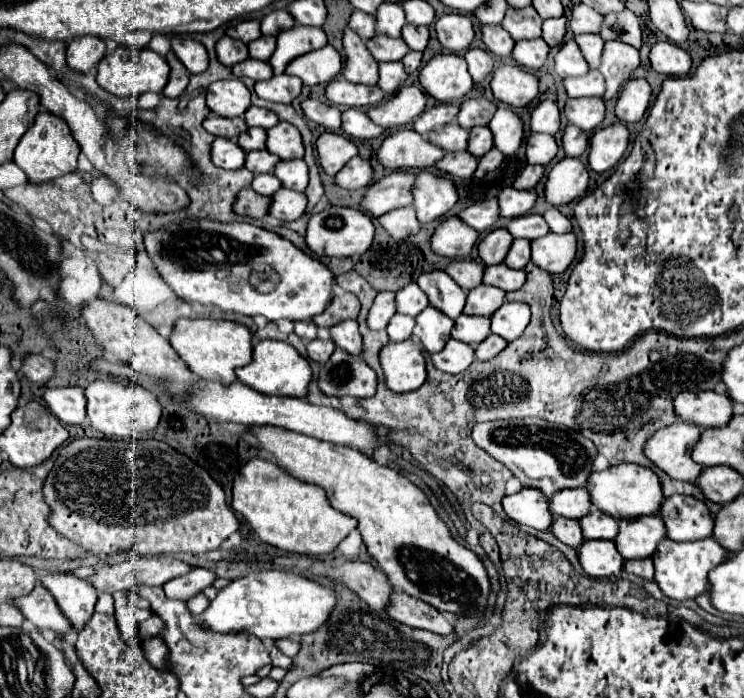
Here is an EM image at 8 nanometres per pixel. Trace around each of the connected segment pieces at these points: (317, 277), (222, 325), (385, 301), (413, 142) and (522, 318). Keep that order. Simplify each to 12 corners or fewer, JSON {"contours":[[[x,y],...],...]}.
{"contours":[[[250,223],[144,233],[186,303],[302,321],[332,301],[328,267]],[[178,319],[168,337],[188,369],[230,385],[252,361],[234,321]],[[394,293],[376,295],[368,311],[368,327],[372,331],[386,329],[396,313]],[[414,129],[390,133],[376,159],[386,169],[426,169],[444,151]],[[504,303],[490,321],[492,333],[514,341],[530,321],[526,303]]]}

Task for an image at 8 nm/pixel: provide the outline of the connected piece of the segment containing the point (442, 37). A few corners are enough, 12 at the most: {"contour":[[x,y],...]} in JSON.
{"contour":[[466,15],[438,19],[436,37],[450,53],[466,51],[474,37]]}

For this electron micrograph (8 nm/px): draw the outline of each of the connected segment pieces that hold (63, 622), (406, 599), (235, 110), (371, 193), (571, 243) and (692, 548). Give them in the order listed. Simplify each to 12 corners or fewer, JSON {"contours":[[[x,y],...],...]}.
{"contours":[[[40,583],[12,599],[24,619],[68,637],[72,625]],[[392,593],[386,613],[426,631],[452,633],[438,609],[406,593]],[[240,79],[208,87],[206,105],[224,117],[242,117],[250,91]],[[392,171],[366,189],[360,209],[380,217],[412,205],[416,173]],[[574,233],[530,241],[532,261],[562,273],[576,257]],[[712,537],[660,541],[654,581],[674,599],[696,599],[726,561]]]}

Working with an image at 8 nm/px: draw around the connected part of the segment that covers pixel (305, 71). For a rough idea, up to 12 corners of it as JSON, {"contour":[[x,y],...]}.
{"contour":[[332,45],[290,61],[304,85],[330,83],[342,69]]}

